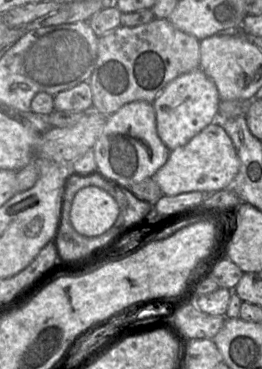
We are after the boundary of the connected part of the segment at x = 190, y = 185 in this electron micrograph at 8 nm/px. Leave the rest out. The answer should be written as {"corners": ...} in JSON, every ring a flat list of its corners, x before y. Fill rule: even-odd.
{"corners":[[214,121,188,143,170,151,166,163,151,178,165,196,192,191,211,194,231,188,239,168,240,160,231,138,220,126,220,121]]}

